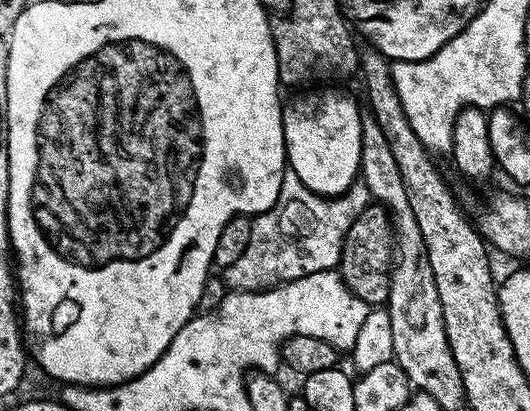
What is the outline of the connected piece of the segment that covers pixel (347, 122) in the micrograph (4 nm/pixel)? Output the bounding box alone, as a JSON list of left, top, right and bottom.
[283,89,362,197]

